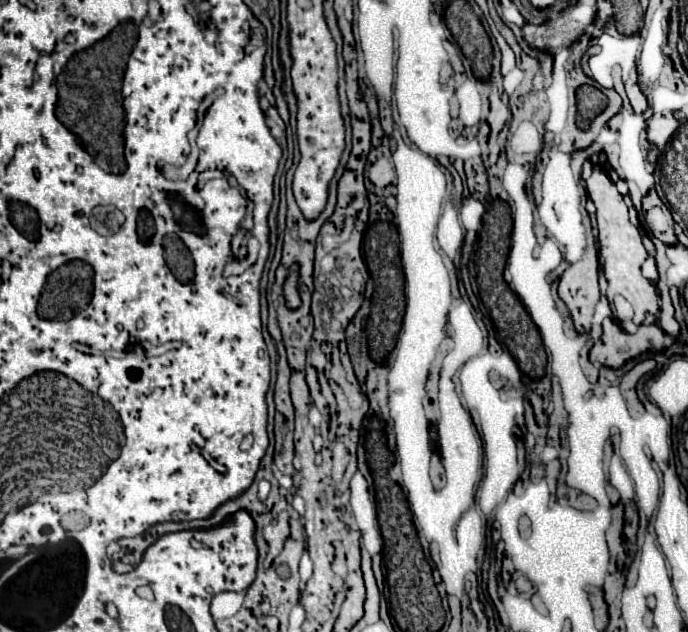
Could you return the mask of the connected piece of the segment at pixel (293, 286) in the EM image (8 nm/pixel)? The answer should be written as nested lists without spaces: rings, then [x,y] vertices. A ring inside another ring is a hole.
[[[293,268],[287,282],[285,282],[285,298],[287,298],[287,306],[289,308],[297,308],[299,306],[299,294],[297,294],[297,270]]]

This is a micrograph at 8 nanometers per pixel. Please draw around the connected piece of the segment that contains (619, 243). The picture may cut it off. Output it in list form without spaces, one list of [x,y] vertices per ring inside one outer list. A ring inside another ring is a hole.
[[[599,152],[599,162],[593,164],[593,174],[587,178],[587,192],[597,208],[597,224],[599,224],[599,246],[601,246],[601,256],[605,260],[603,272],[605,278],[609,282],[609,292],[617,292],[621,294],[627,302],[631,302],[635,316],[633,322],[641,322],[645,318],[645,312],[651,314],[659,314],[659,306],[657,306],[657,290],[649,284],[649,280],[645,280],[641,276],[641,264],[647,258],[645,246],[641,242],[641,236],[637,232],[637,228],[629,222],[627,216],[627,206],[623,202],[623,196],[617,192],[615,184],[611,182],[611,178],[607,176],[605,168],[601,164],[605,164],[605,152]]]

